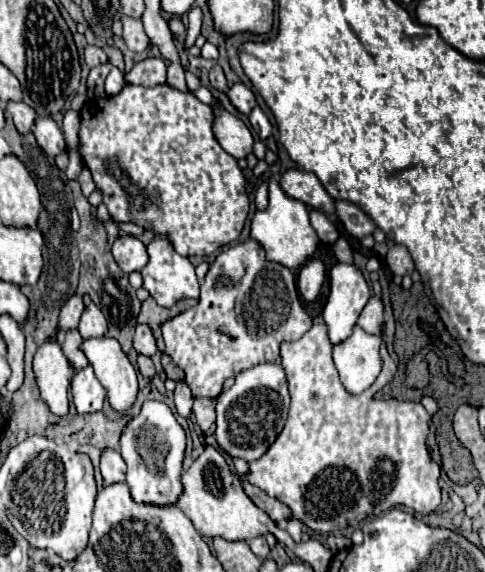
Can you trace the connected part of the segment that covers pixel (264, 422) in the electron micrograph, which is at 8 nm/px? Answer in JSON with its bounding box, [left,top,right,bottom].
[216,363,290,461]

